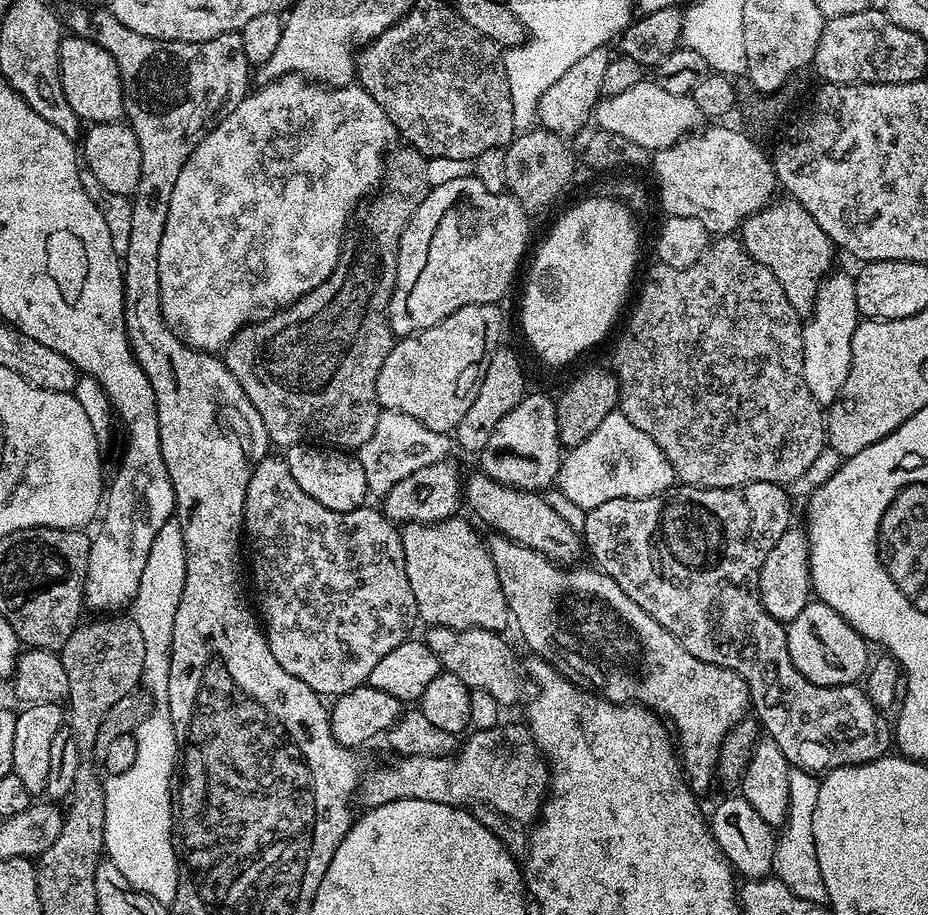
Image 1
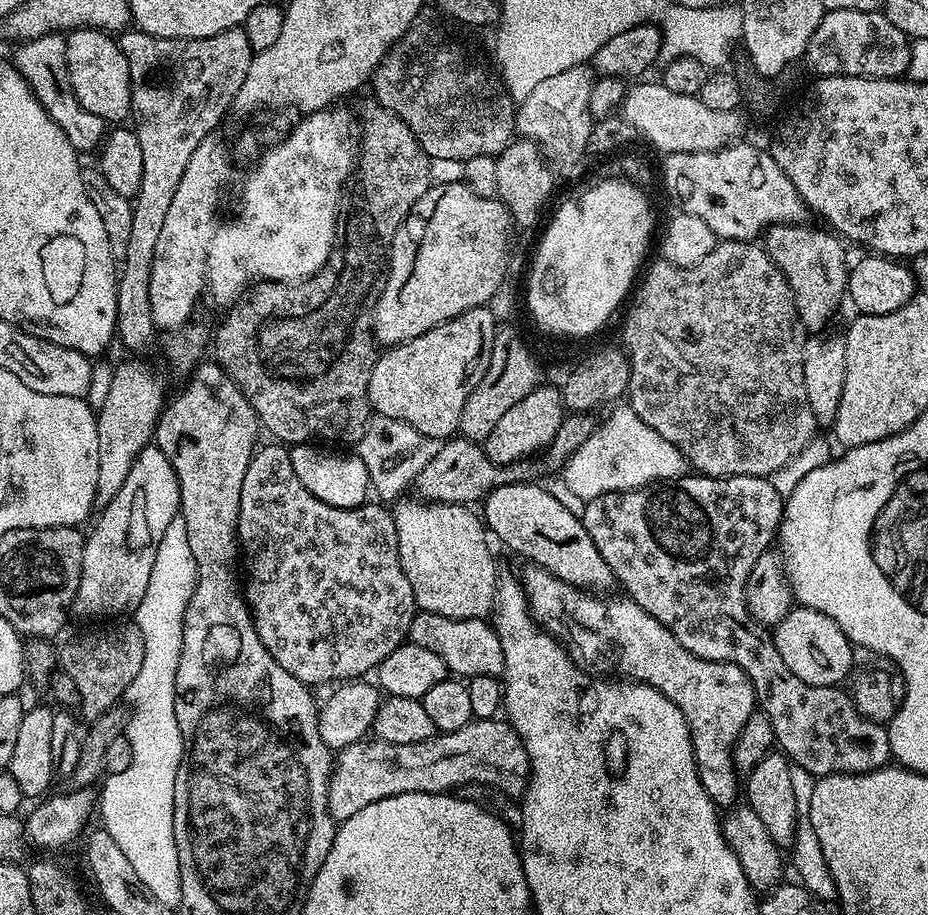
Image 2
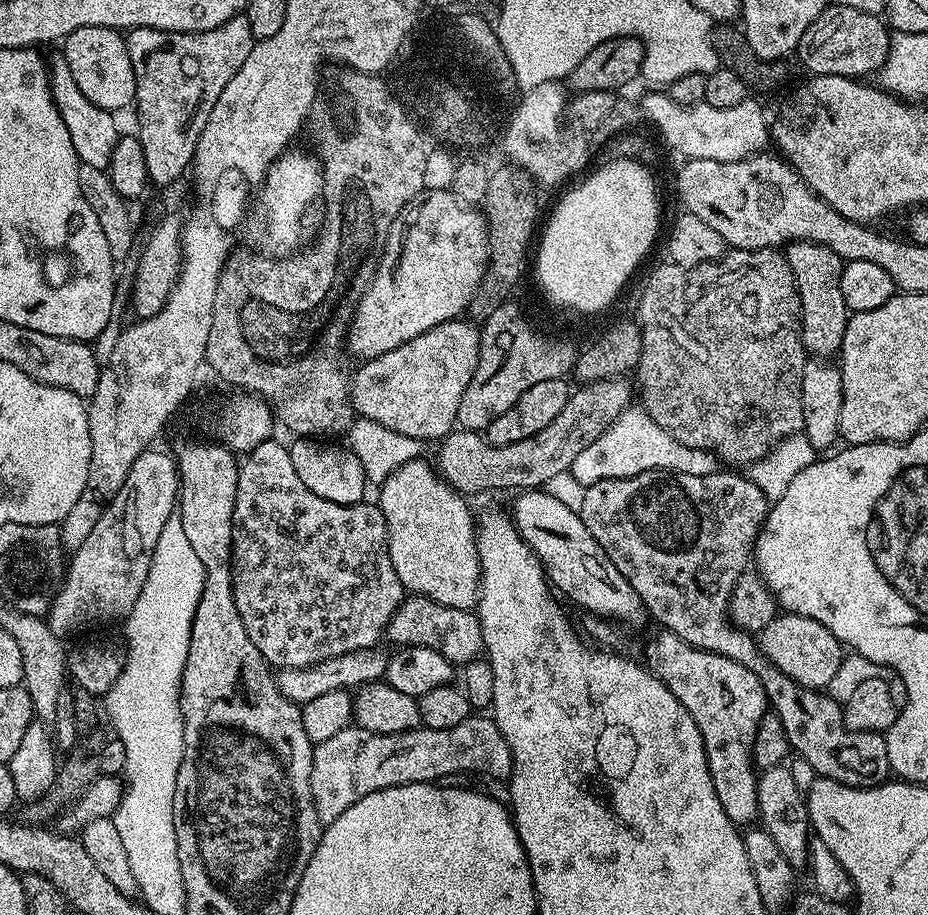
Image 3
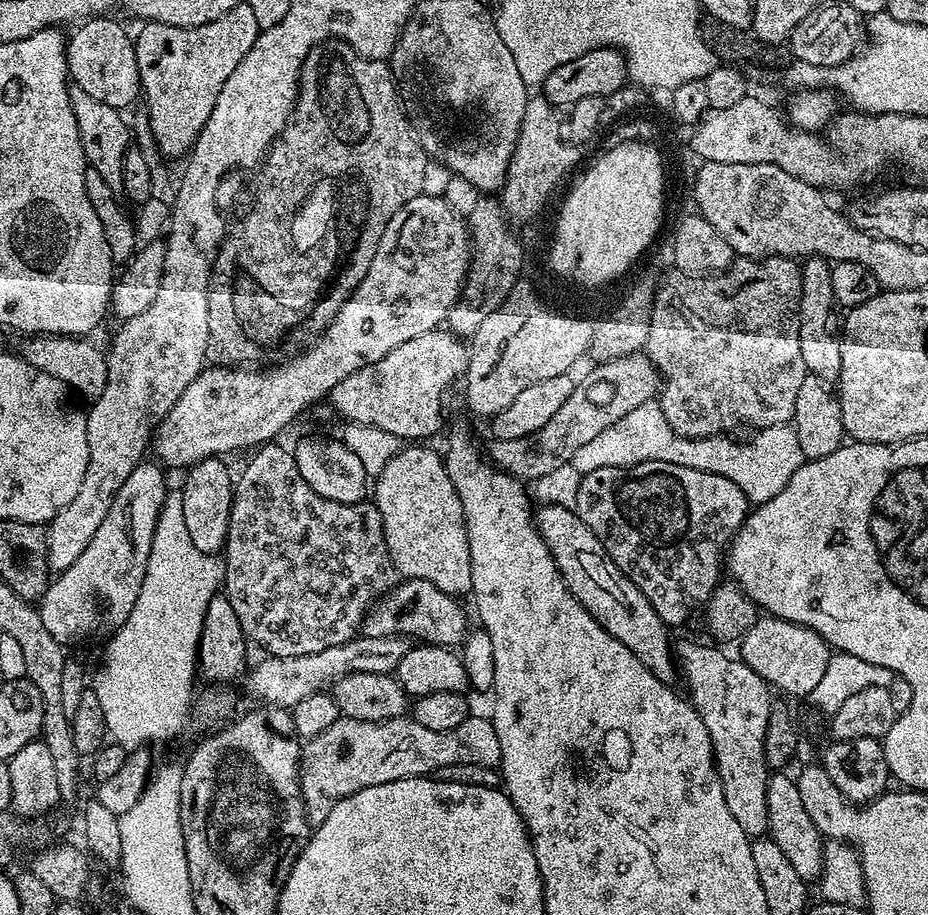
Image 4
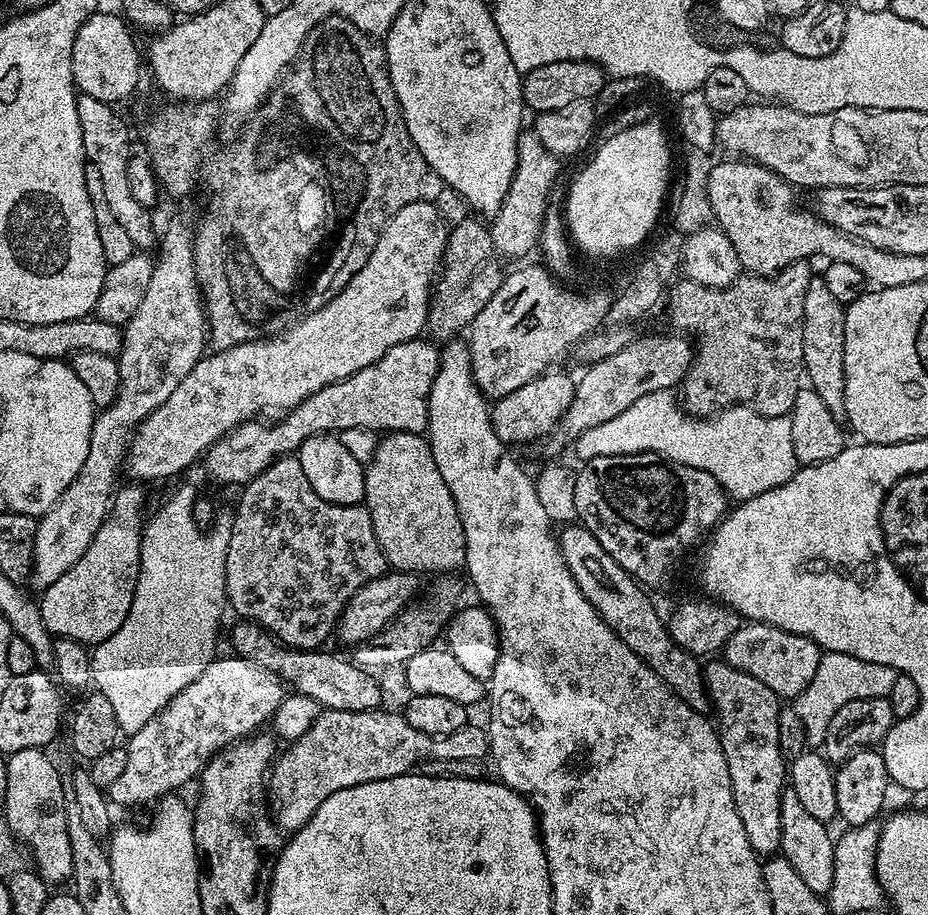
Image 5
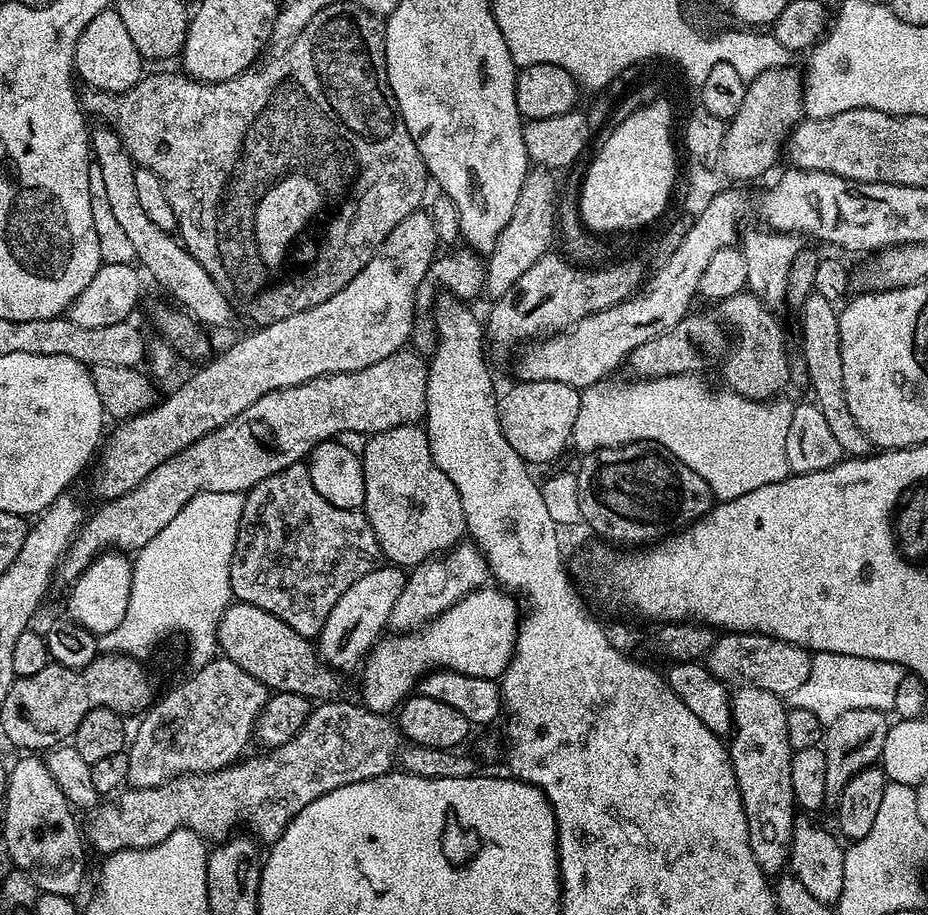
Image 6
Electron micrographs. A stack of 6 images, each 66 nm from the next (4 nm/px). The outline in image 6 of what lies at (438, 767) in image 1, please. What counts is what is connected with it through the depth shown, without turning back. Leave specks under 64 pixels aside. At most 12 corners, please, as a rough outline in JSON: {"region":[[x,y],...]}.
{"region":[[317,703],[282,746],[132,788],[82,828],[96,852],[188,828],[271,846],[314,798],[393,771],[399,727]]}

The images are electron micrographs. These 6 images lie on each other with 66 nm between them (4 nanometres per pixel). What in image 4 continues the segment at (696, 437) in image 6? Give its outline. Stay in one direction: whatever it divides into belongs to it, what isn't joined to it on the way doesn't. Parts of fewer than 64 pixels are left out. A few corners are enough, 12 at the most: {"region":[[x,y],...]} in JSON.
{"region":[[659,403],[618,418],[572,465],[674,462],[730,478],[765,504],[806,462],[791,423],[680,436]]}

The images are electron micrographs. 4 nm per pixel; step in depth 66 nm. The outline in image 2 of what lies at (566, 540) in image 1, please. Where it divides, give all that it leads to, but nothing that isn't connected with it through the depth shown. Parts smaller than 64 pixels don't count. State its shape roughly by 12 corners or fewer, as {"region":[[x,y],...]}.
{"region":[[540,482],[484,497],[487,531],[591,592],[615,587],[583,519]]}

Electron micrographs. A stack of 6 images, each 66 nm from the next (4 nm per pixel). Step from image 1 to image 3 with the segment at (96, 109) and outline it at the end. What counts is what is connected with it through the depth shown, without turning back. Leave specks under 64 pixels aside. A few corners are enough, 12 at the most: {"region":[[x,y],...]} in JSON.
{"region":[[117,29],[64,37],[70,74],[94,106],[133,107],[134,66]]}

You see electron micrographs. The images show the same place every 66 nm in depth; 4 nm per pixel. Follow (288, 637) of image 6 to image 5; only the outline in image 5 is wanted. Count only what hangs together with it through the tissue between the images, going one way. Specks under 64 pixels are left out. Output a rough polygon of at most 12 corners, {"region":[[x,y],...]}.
{"region":[[240,622],[235,655],[275,672],[321,709],[375,712],[384,692],[367,668],[290,648]]}

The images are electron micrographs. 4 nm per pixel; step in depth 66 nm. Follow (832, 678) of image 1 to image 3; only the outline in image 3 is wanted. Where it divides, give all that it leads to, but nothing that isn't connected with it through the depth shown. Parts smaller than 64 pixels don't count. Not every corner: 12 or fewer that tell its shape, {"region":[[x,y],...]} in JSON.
{"region":[[793,612],[758,634],[794,683],[827,689],[845,658],[838,638]]}

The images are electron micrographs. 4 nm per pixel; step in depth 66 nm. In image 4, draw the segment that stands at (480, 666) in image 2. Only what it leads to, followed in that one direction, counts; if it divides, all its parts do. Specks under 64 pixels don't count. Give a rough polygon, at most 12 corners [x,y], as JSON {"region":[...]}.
{"region":[[401,579],[364,616],[370,638],[420,636],[455,649],[470,631],[461,601]]}

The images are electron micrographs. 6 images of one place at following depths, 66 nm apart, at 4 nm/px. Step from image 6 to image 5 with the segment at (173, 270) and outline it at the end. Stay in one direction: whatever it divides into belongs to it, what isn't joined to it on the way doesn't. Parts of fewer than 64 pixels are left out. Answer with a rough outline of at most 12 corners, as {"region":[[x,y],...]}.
{"region":[[80,94],[80,147],[106,206],[137,250],[155,249],[149,209],[130,191],[128,124]]}

